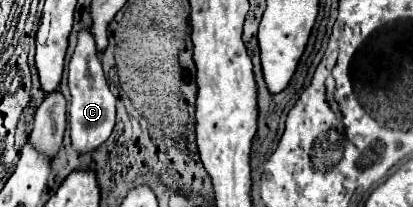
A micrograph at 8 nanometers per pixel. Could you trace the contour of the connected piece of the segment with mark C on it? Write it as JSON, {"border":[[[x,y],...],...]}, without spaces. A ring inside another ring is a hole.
{"border":[[[84,27],[78,31],[78,45],[70,59],[68,69],[70,69],[68,87],[72,93],[72,103],[68,107],[72,145],[78,153],[86,153],[96,149],[110,137],[114,129],[114,113],[116,113],[116,97],[108,89],[102,63],[100,63],[100,53],[94,41],[94,35],[90,33],[90,27]]]}

